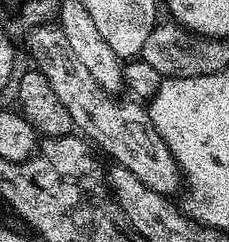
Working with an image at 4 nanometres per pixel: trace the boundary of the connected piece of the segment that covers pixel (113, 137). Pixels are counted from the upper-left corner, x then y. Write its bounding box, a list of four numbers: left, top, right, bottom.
[24,22,183,197]

